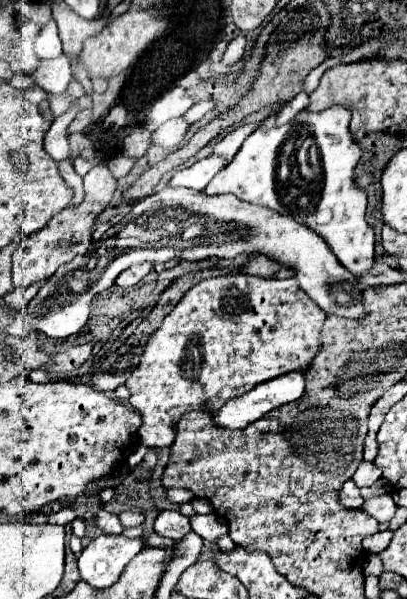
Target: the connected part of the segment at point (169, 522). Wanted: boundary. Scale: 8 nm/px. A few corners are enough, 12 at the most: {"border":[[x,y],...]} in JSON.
{"border":[[161,511],[155,531],[179,541],[191,531],[189,519],[179,511]]}

